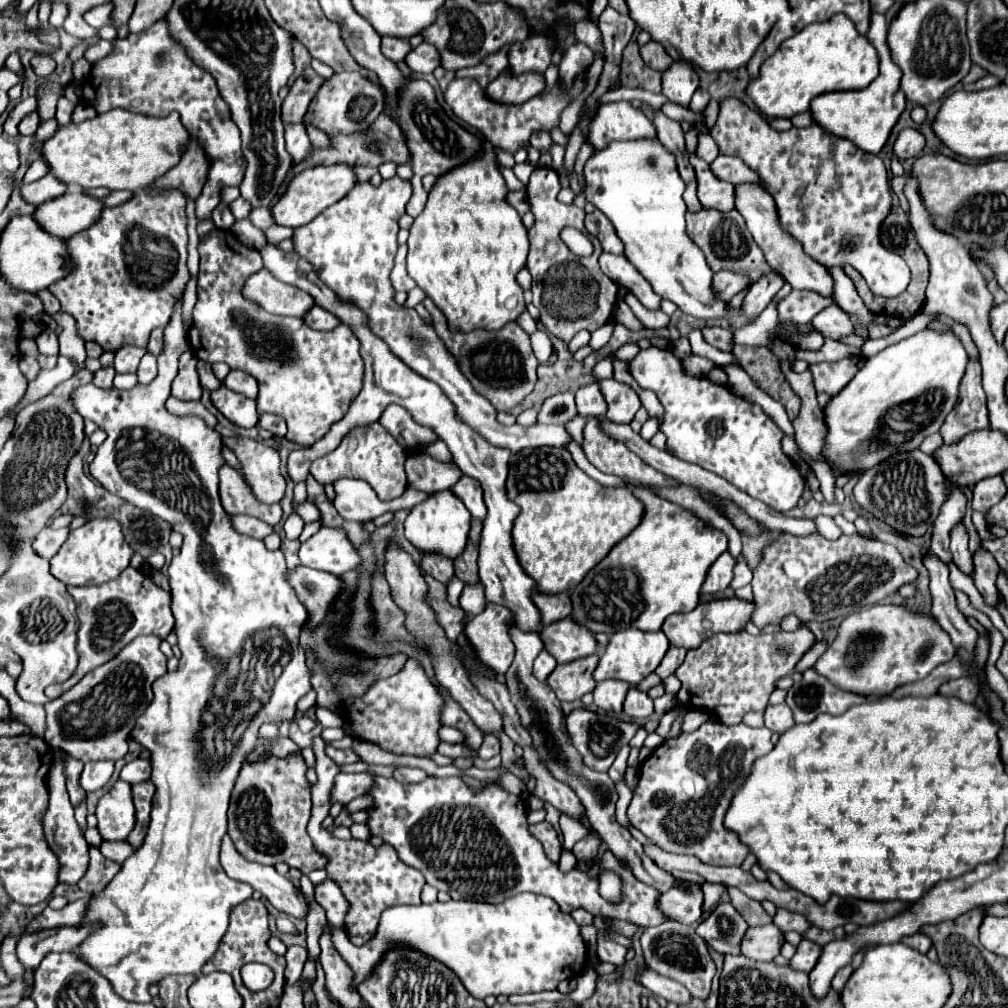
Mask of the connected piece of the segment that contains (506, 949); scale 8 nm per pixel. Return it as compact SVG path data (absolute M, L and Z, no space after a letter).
M520 893L514 897L504 899L504 903L476 903L476 901L448 901L448 903L432 903L432 905L396 905L382 913L380 927L374 939L366 945L356 947L348 941L344 929L332 927L332 943L336 951L344 957L344 961L354 969L354 985L362 983L382 959L382 955L392 949L396 943L404 943L416 947L430 957L448 965L464 983L464 987L476 997L486 999L488 995L514 995L514 993L540 993L540 991L554 991L566 975L580 973L586 965L586 945L580 937L580 927L568 913L562 913L558 903L550 897L536 895L536 893Z

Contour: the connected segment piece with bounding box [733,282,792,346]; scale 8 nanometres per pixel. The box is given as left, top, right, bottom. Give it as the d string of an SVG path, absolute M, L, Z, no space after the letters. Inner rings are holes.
M785 282L782 289L770 302L770 305L753 322L742 326L733 333L734 344L766 346L772 342L775 338L775 329L779 324L778 301L788 295L791 290L791 285Z

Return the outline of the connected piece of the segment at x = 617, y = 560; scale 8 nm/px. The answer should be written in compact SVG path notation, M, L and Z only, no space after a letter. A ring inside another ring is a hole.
M632 487L632 491L640 497L640 501L646 507L642 523L626 539L622 539L572 591L572 617L594 633L604 631L612 635L628 627L636 627L642 631L660 631L668 615L692 611L698 605L700 589L710 565L728 548L728 539L722 531L708 527L708 521L698 519L688 509L682 509L662 499L652 491L636 487Z

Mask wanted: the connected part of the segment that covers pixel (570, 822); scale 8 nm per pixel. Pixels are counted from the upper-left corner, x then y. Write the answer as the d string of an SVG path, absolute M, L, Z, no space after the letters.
M560 815L560 829L562 829L562 833L564 833L564 849L566 851L572 851L572 847L582 839L582 837L586 837L588 835L588 829L582 825L582 823L578 823L576 819L572 819L572 817L568 817L568 815Z

